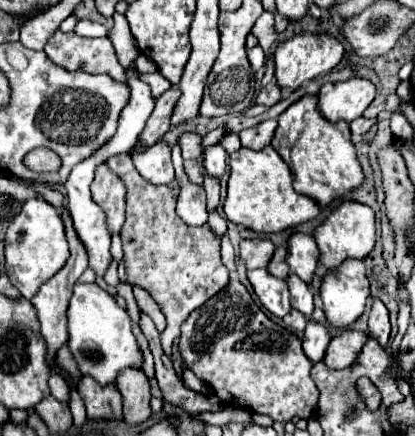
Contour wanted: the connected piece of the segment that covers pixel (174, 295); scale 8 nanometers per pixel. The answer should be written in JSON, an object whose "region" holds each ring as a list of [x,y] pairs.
{"region":[[[128,153],[110,157],[106,165],[126,185],[126,221],[120,231],[126,279],[130,285],[144,287],[162,307],[168,327],[160,333],[160,343],[170,357],[172,333],[180,333],[186,317],[228,283],[228,269],[220,261],[220,241],[208,231],[208,225],[190,227],[176,215],[174,207],[180,191],[176,181],[170,185],[150,185],[140,177]]]}

